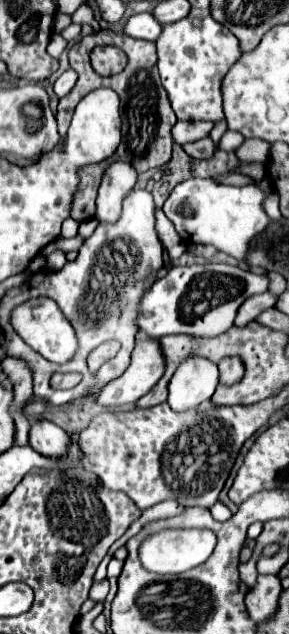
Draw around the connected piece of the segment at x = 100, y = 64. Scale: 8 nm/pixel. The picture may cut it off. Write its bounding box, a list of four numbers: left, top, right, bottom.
[92,45,128,77]

